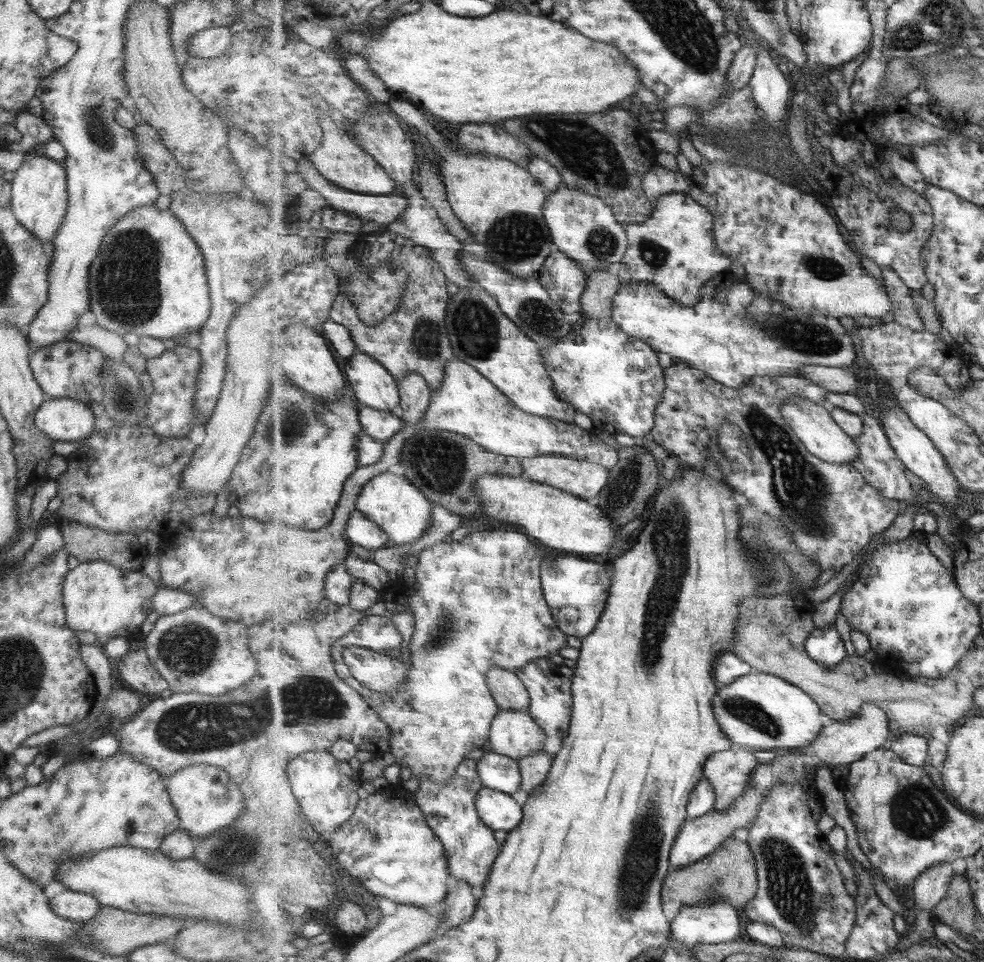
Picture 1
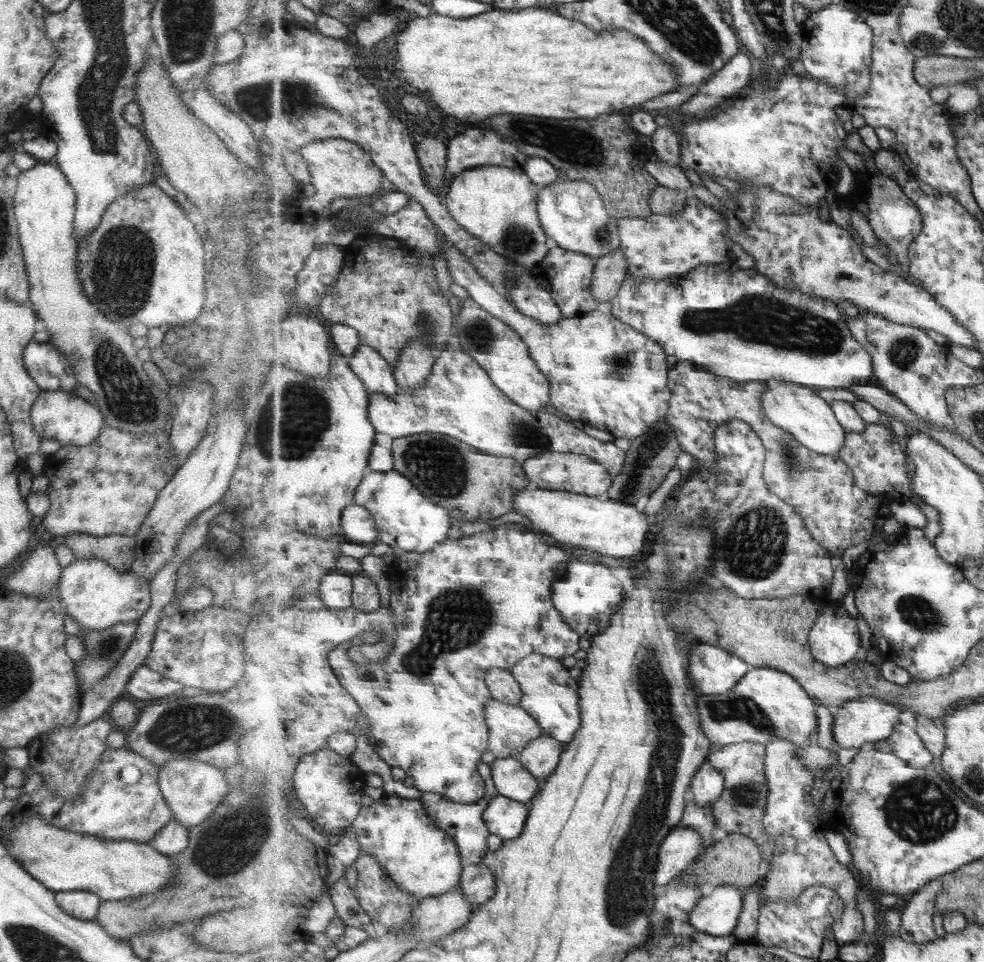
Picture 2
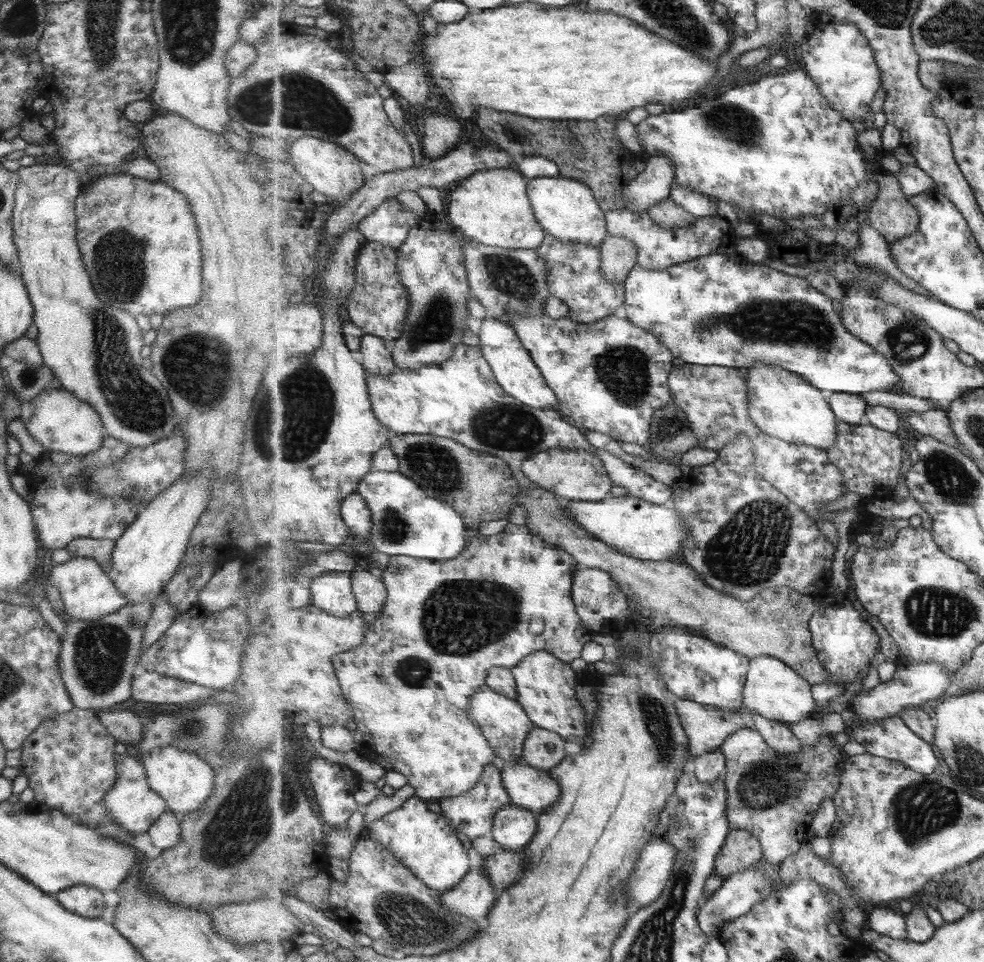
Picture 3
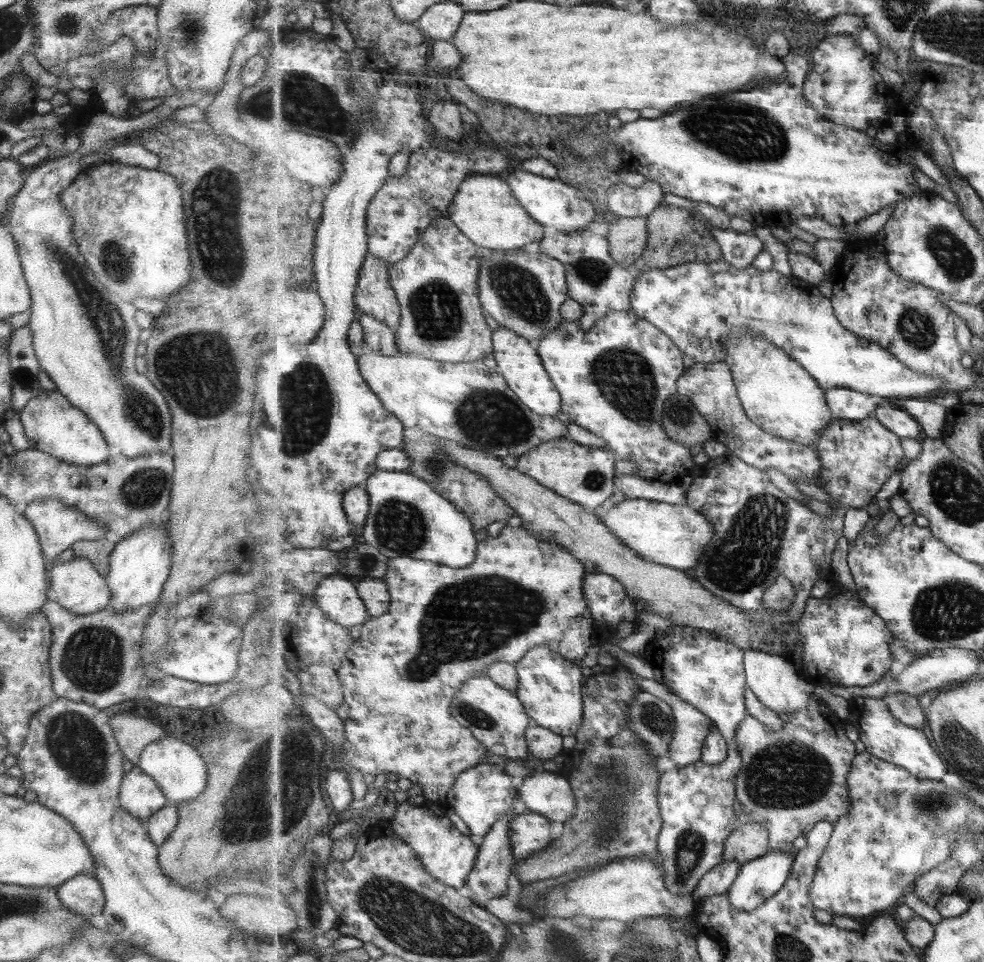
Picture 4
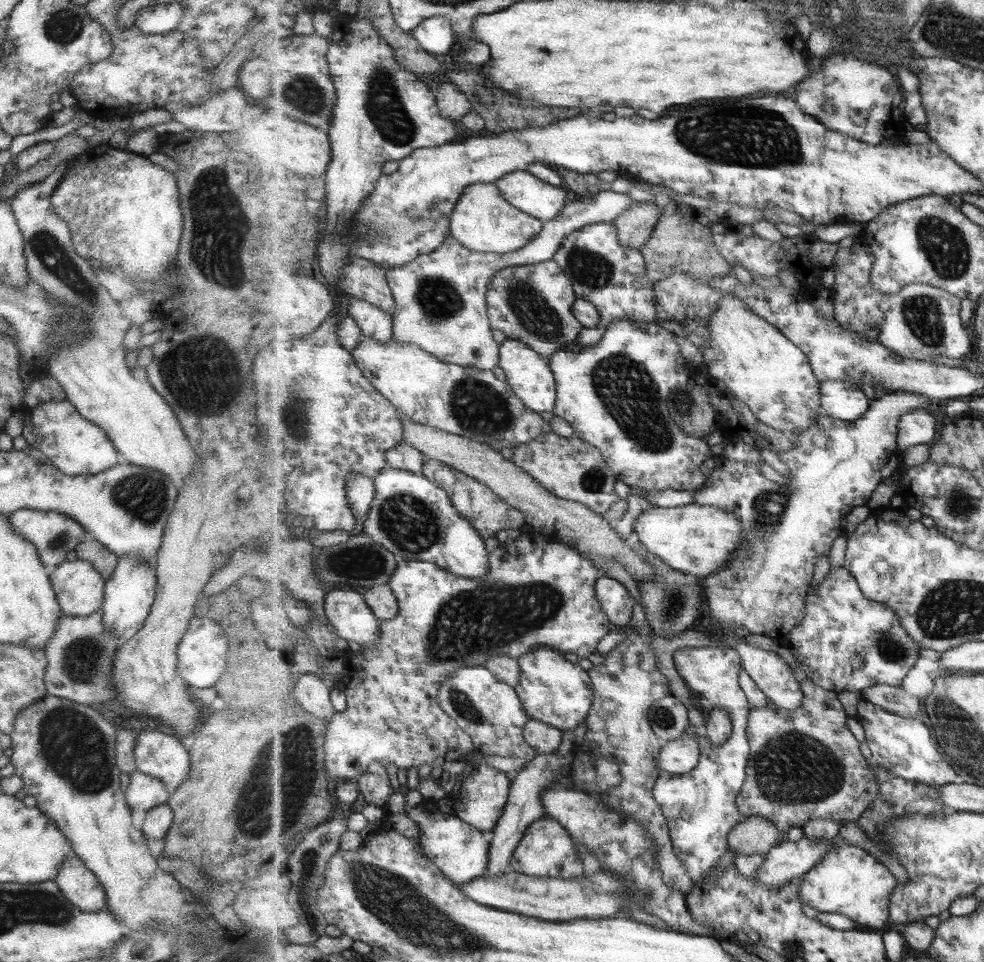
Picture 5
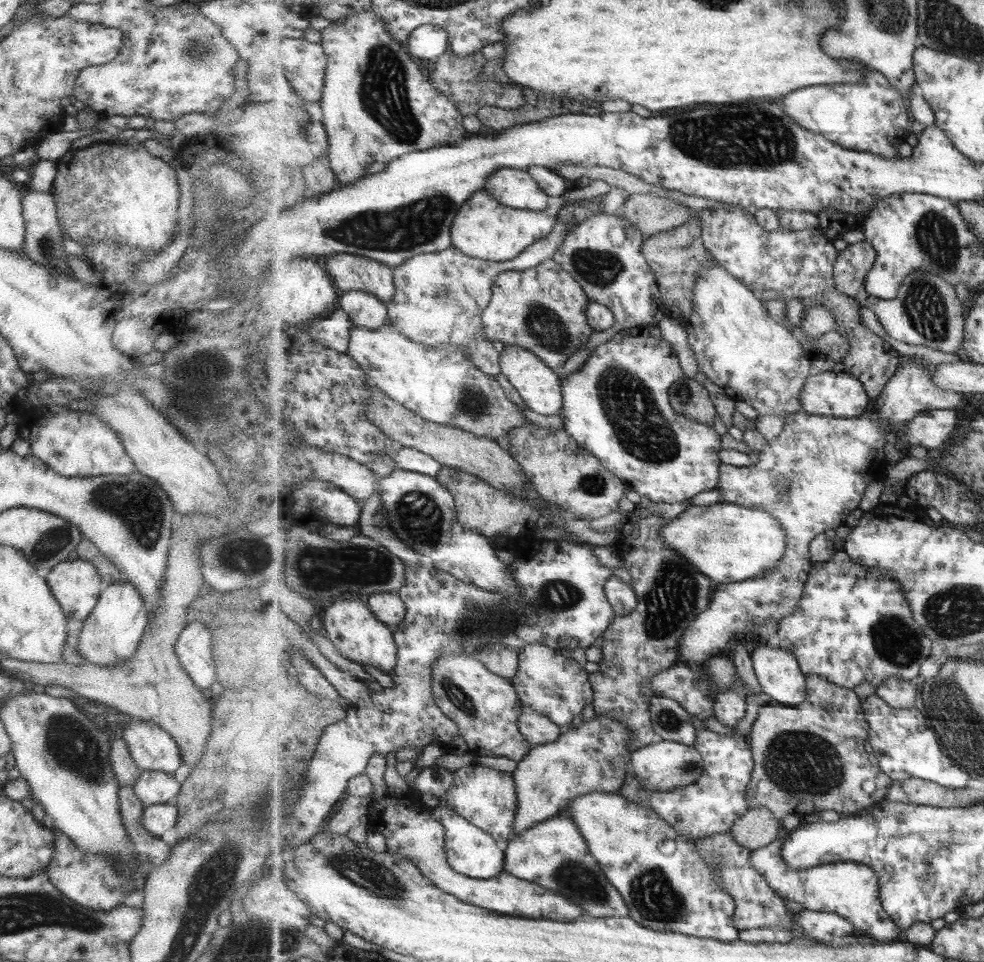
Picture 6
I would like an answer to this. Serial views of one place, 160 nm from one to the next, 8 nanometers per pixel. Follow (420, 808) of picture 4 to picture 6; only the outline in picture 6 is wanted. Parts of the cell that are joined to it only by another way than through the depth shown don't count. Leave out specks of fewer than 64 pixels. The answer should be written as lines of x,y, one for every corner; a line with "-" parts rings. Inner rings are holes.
448,804
446,806
436,806
432,809
433,815
436,816
437,820
441,820
441,823
445,826
445,855
449,859
449,865
457,872
469,875
471,878
489,880
505,871
507,862
505,851
503,852
497,846
497,839
493,838
492,834
481,830
480,827
474,826
468,819
461,817

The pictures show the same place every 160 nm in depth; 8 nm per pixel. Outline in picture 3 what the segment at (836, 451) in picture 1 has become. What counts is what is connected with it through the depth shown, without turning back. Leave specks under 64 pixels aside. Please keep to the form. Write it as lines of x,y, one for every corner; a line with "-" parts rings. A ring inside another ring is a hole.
757,362
743,371
748,383
749,410
752,419
767,434
786,442
808,445
829,451
835,447
839,419
836,417
823,391
781,366

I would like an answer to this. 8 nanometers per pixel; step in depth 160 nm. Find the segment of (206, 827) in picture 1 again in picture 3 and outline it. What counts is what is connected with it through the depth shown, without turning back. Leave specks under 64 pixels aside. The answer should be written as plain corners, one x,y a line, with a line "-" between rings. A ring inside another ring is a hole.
163,746
141,754
140,761
144,766
148,788
164,801
166,810
175,816
199,809
213,789
214,771
195,753
177,750
174,746

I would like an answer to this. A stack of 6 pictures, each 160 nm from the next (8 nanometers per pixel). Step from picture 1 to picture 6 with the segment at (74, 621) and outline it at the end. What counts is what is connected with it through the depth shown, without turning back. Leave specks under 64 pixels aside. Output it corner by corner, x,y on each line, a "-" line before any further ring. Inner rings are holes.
81,559
58,562
44,579
66,618
78,621
93,610
103,588
95,567

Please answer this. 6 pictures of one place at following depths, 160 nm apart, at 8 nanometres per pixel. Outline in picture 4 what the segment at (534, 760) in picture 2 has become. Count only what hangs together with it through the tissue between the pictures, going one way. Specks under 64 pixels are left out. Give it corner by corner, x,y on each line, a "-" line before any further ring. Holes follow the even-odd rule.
532,724
527,729
526,738
533,757
551,760
565,753
562,736
544,726

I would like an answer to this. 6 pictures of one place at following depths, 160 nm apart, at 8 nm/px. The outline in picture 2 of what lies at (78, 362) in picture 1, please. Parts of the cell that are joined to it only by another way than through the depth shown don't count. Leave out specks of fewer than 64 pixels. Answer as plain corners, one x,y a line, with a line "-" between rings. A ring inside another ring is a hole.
32,340
23,349
22,361
25,372
29,374
29,377
37,384
40,390
74,394
73,388
78,384
75,382
75,378
73,378
71,368
69,368
70,364
66,361
65,357
62,357
61,353
53,350
53,346
49,346
47,343
37,343

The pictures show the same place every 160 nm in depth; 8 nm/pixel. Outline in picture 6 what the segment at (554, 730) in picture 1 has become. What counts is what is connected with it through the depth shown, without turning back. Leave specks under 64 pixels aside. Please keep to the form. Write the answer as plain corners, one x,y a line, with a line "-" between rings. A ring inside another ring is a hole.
535,642
519,652
519,662
517,674
511,682
516,686
523,705
553,719
564,729
571,726
575,716
579,716
587,704
593,704
594,690
590,673
577,660
563,656
544,643

